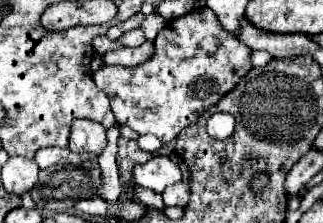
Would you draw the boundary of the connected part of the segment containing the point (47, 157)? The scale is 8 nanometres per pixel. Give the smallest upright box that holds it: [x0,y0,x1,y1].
[34,147,70,169]

